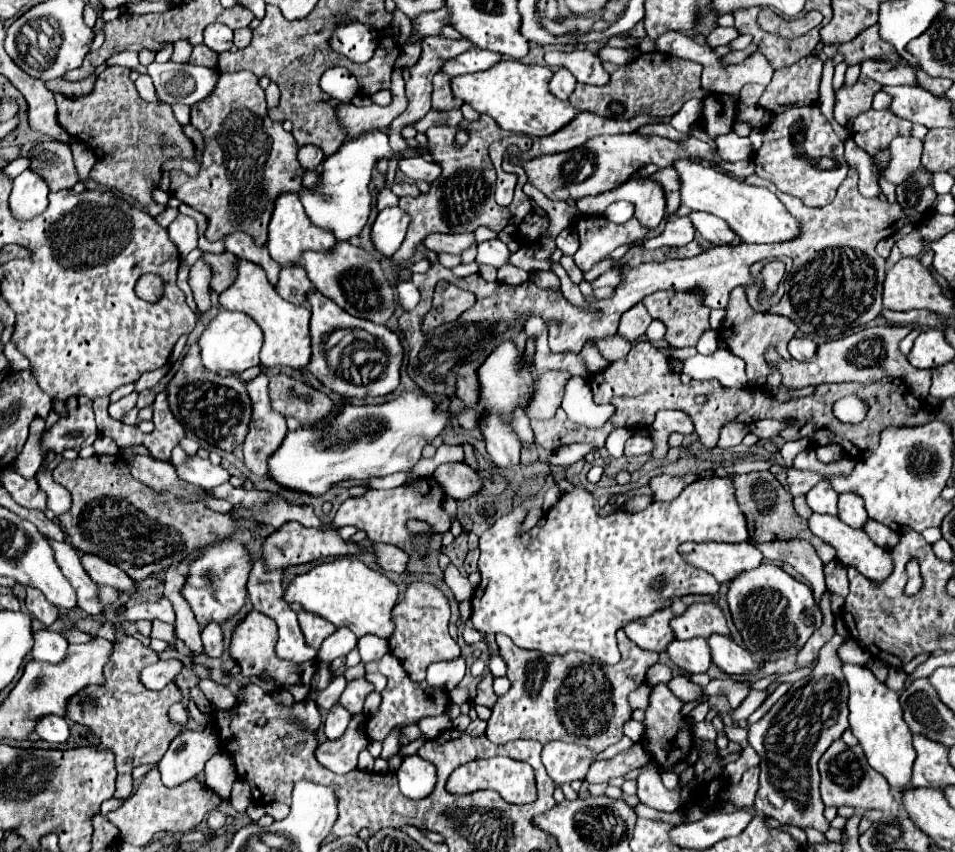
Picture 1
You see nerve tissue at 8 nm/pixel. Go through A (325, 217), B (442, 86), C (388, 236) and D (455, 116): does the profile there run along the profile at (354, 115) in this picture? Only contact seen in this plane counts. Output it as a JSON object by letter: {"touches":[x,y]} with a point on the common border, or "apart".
{"A":{"touches":[365,132]},"B":"apart","C":"apart","D":"apart"}

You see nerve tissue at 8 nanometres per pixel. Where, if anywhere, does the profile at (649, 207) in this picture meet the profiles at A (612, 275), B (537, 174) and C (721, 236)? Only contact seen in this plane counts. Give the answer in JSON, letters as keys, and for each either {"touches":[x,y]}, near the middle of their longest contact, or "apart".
{"A":"apart","B":{"touches":[617,185]},"C":"apart"}

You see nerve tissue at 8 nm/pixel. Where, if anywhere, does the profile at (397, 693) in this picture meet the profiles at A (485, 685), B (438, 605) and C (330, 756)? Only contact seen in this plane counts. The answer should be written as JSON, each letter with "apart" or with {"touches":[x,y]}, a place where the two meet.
{"A":"apart","B":{"touches":[404,668]},"C":{"touches":[364,730]}}

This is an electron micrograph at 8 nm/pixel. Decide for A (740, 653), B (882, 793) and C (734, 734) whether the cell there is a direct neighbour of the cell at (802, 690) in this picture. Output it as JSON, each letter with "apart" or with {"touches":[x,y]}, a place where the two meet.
{"A":"apart","B":{"touches":[819,771]},"C":{"touches":[747,735]}}

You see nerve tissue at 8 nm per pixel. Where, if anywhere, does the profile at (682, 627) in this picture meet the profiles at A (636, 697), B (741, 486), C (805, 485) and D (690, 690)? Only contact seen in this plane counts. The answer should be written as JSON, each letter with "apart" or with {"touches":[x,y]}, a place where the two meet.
{"A":"apart","B":"apart","C":"apart","D":"apart"}

